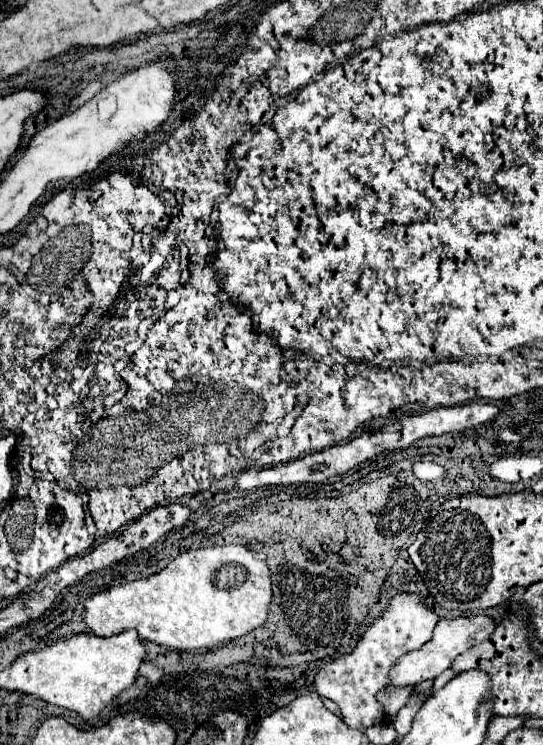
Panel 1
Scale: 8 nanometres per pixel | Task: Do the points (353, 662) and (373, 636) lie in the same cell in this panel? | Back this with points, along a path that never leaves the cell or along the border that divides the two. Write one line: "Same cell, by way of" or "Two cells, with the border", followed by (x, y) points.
Same cell, by way of (355, 666), (364, 646)

